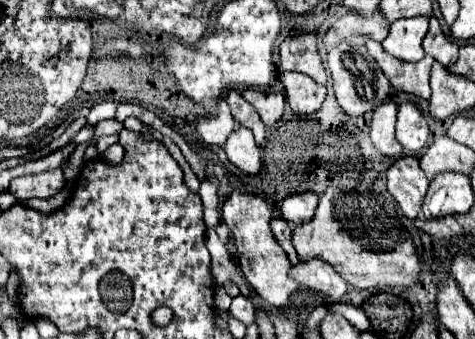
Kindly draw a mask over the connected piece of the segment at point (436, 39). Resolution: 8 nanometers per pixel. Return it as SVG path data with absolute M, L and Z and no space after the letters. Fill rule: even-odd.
M436 17L430 19L430 29L428 29L428 33L426 33L424 41L422 41L422 47L424 47L424 51L428 55L432 55L444 67L452 65L458 59L458 45L446 41Z

